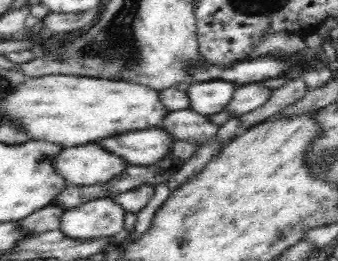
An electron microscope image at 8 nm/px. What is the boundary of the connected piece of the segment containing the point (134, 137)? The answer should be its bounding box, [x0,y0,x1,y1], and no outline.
[97,127,175,166]

